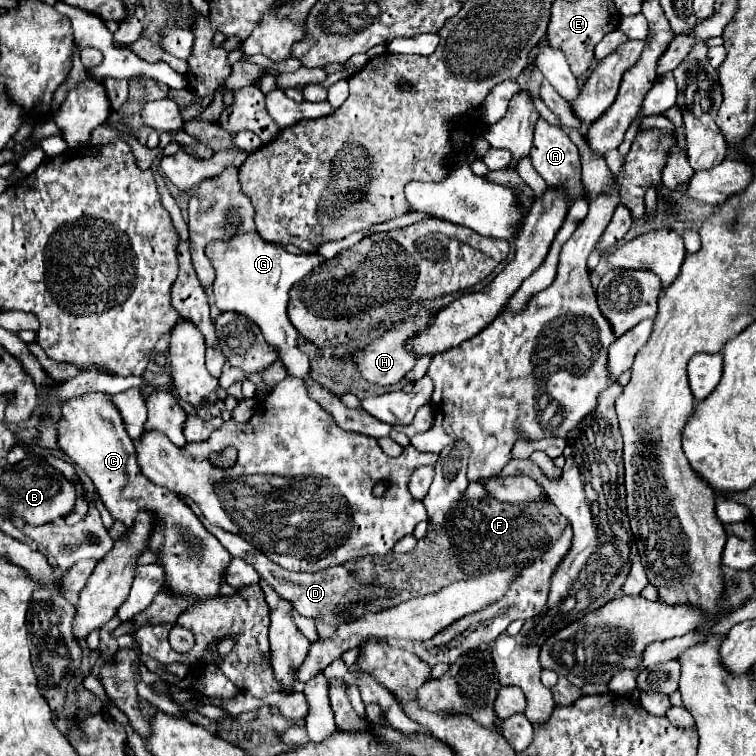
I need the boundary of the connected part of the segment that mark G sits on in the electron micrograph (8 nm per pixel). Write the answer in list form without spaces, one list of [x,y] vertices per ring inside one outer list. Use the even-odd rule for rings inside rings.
[[[242,231],[232,239],[216,239],[206,245],[206,255],[216,271],[214,279],[214,299],[220,311],[236,311],[248,315],[260,329],[268,343],[274,343],[278,357],[284,361],[288,375],[304,377],[310,373],[308,357],[296,347],[298,331],[290,323],[286,307],[288,293],[294,283],[304,279],[316,265],[322,263],[318,255],[292,255],[276,243],[264,241],[258,231]]]

